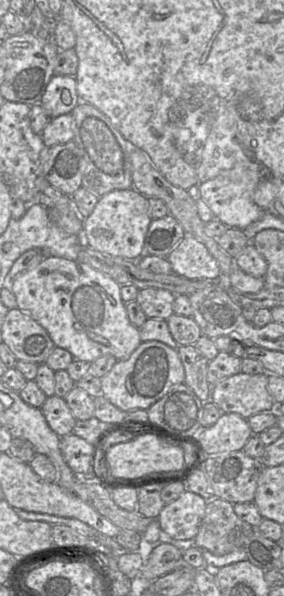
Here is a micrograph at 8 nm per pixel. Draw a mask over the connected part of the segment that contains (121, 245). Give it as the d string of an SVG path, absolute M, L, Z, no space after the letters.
M134 188L114 190L99 197L92 213L83 220L82 239L101 253L137 260L144 254L144 240L151 220L149 198Z

